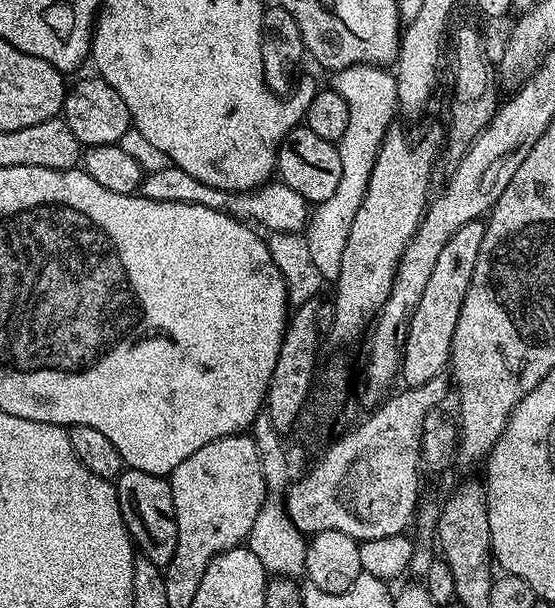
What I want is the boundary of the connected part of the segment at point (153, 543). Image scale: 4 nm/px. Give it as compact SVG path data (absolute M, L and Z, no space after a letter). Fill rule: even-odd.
M126 467L115 483L119 510L123 514L123 522L127 526L130 538L133 539L136 551L164 570L175 554L175 542L177 541L175 502L168 479Z

